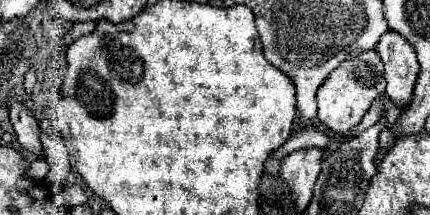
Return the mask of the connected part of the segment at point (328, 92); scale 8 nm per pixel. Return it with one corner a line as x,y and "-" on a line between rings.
374,49
360,53
354,59
344,61
342,65
338,65
328,75
328,79
318,89
318,95
316,95
316,99
318,99
318,121
326,129
330,129
334,135
348,133
350,129
354,129
362,121
362,117
370,109
372,101
384,93
384,87
386,87
384,65
382,65
382,59
378,57
378,53

